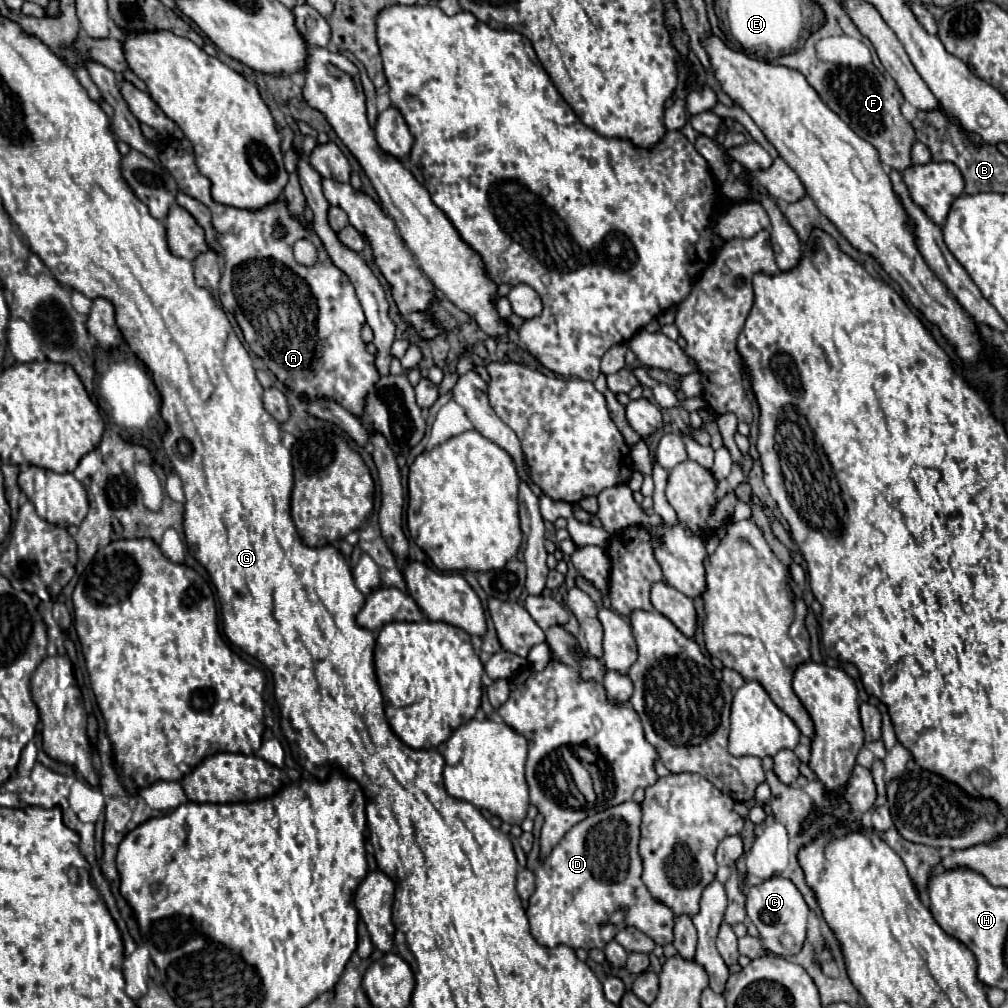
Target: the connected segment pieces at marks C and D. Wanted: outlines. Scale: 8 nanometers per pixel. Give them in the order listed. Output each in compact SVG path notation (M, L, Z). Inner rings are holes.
M776 876L752 886L746 900L746 912L752 924L758 928L764 948L768 948L770 952L778 956L790 956L800 952L806 940L806 920L810 910L792 880Z
M634 800L612 806L604 812L588 816L566 832L566 836L552 848L544 862L538 862L542 815L534 818L534 844L528 854L528 868L536 876L536 890L530 896L526 910L532 936L548 948L566 944L574 950L604 948L616 934L618 926L608 924L610 914L626 908L628 916L624 926L634 926L656 944L666 946L672 942L674 914L664 904L650 900L650 892L640 880L642 858L638 856L638 824L642 808ZM630 828L630 832L628 832ZM628 840L630 840L630 866L628 866Z

